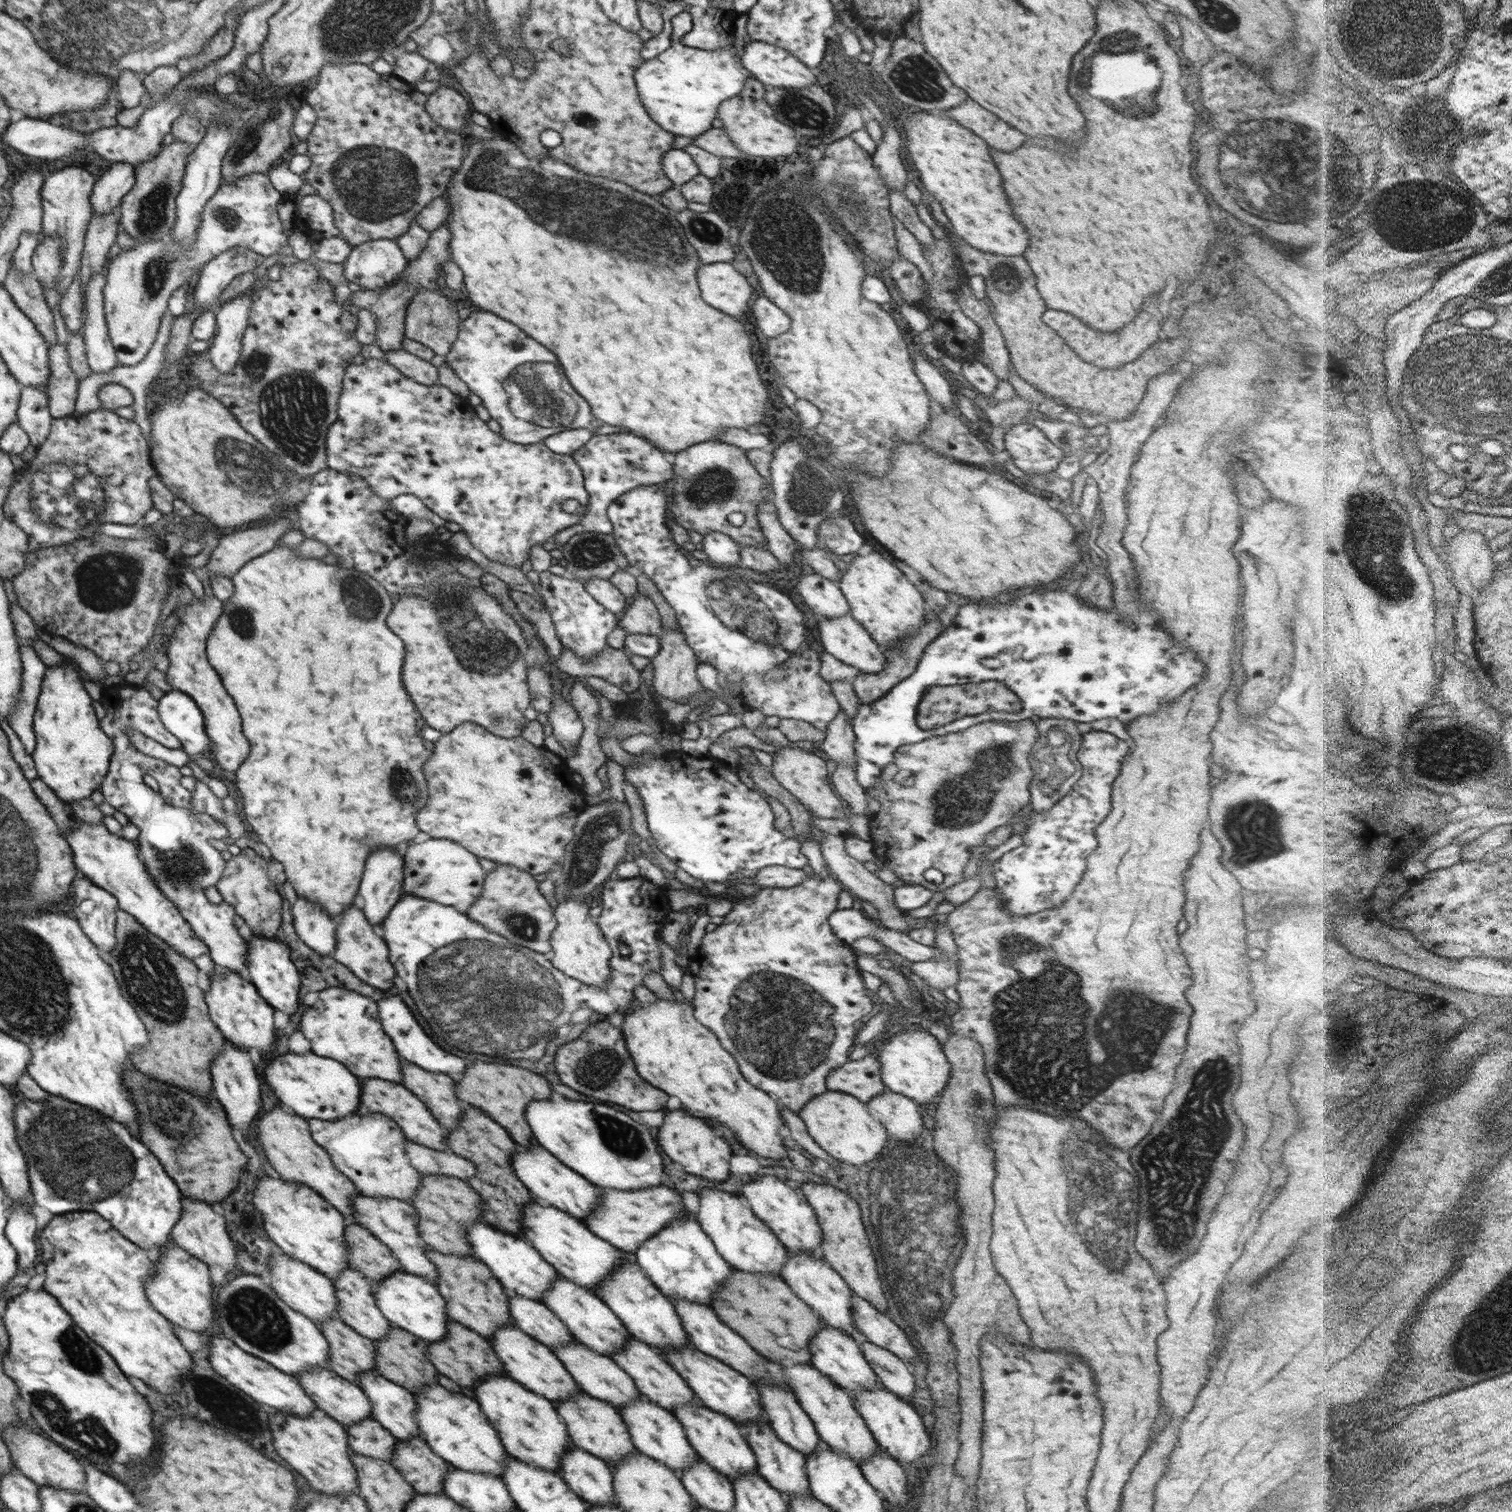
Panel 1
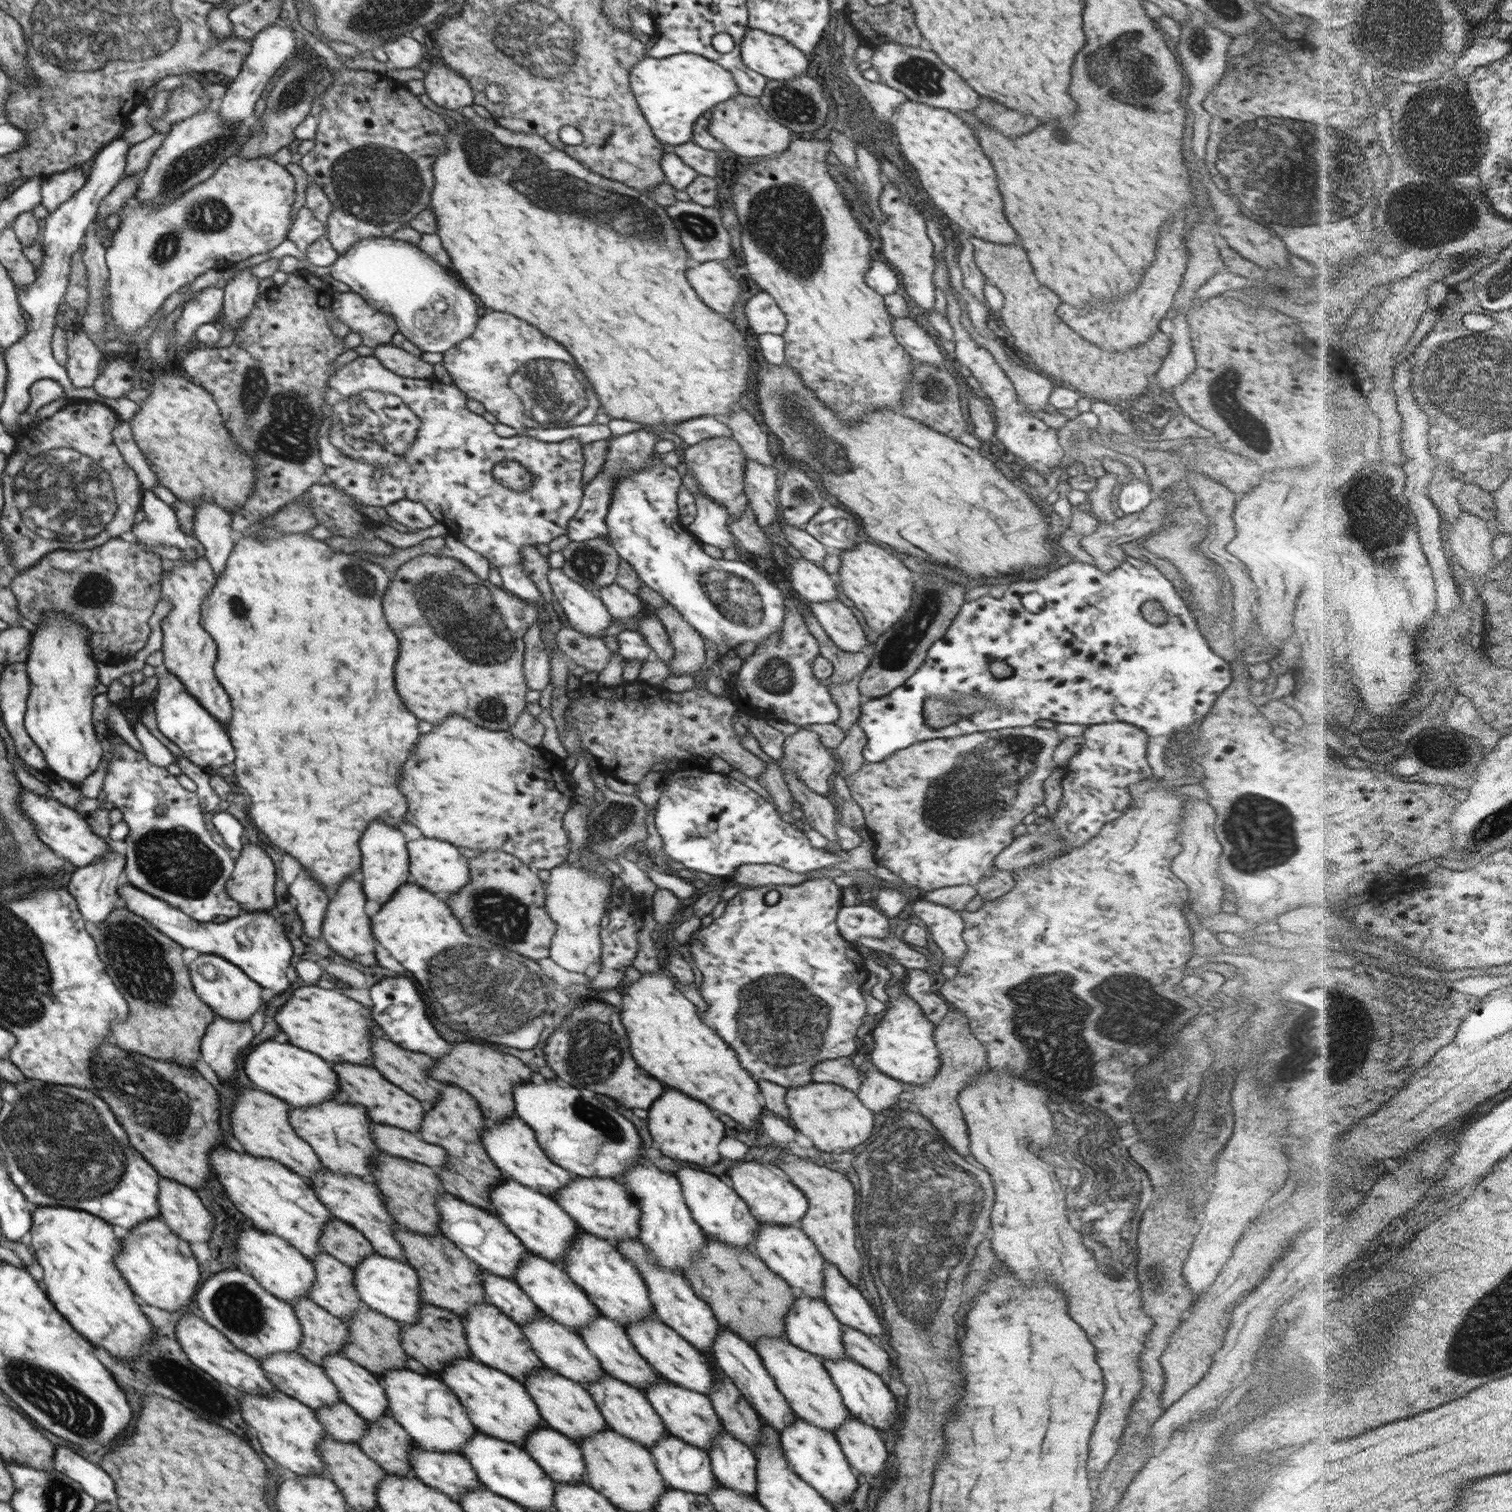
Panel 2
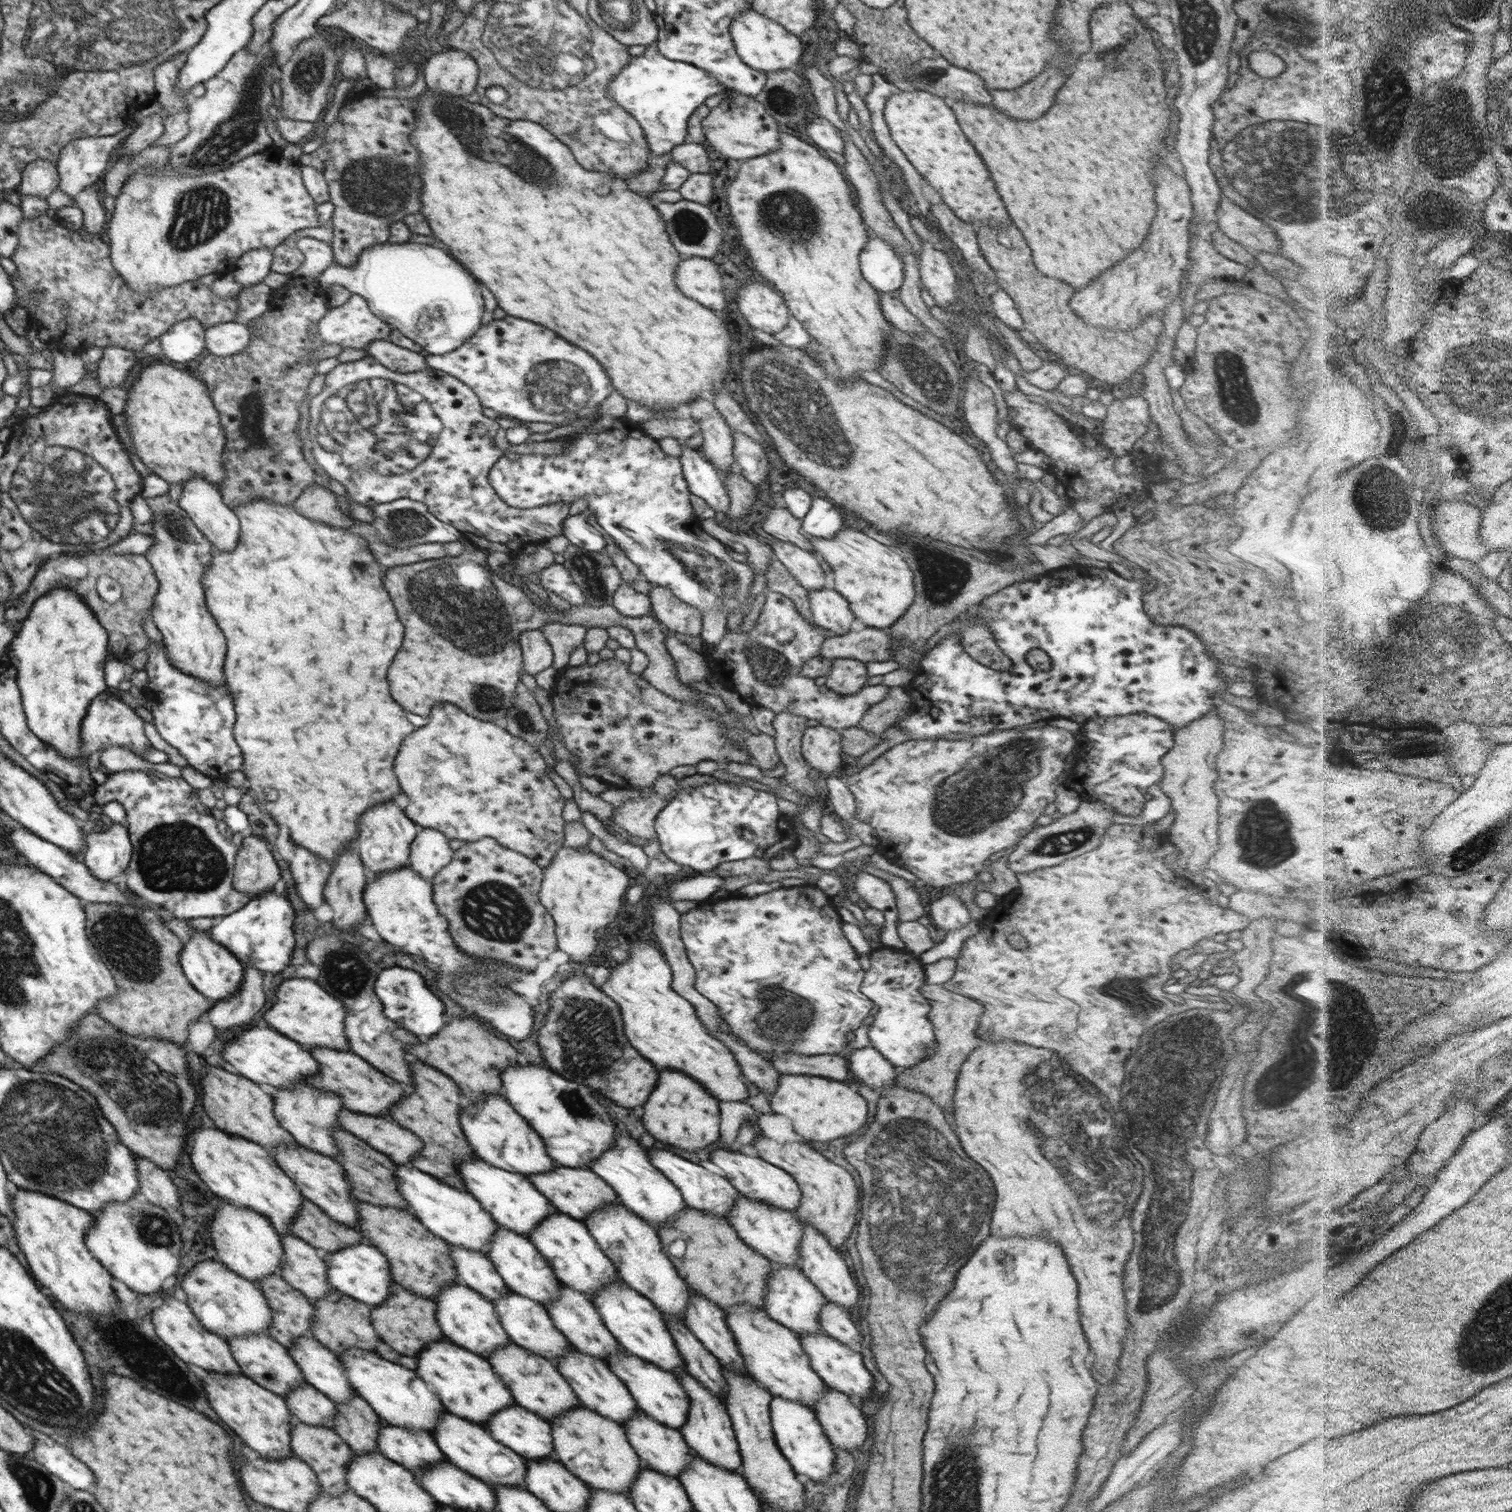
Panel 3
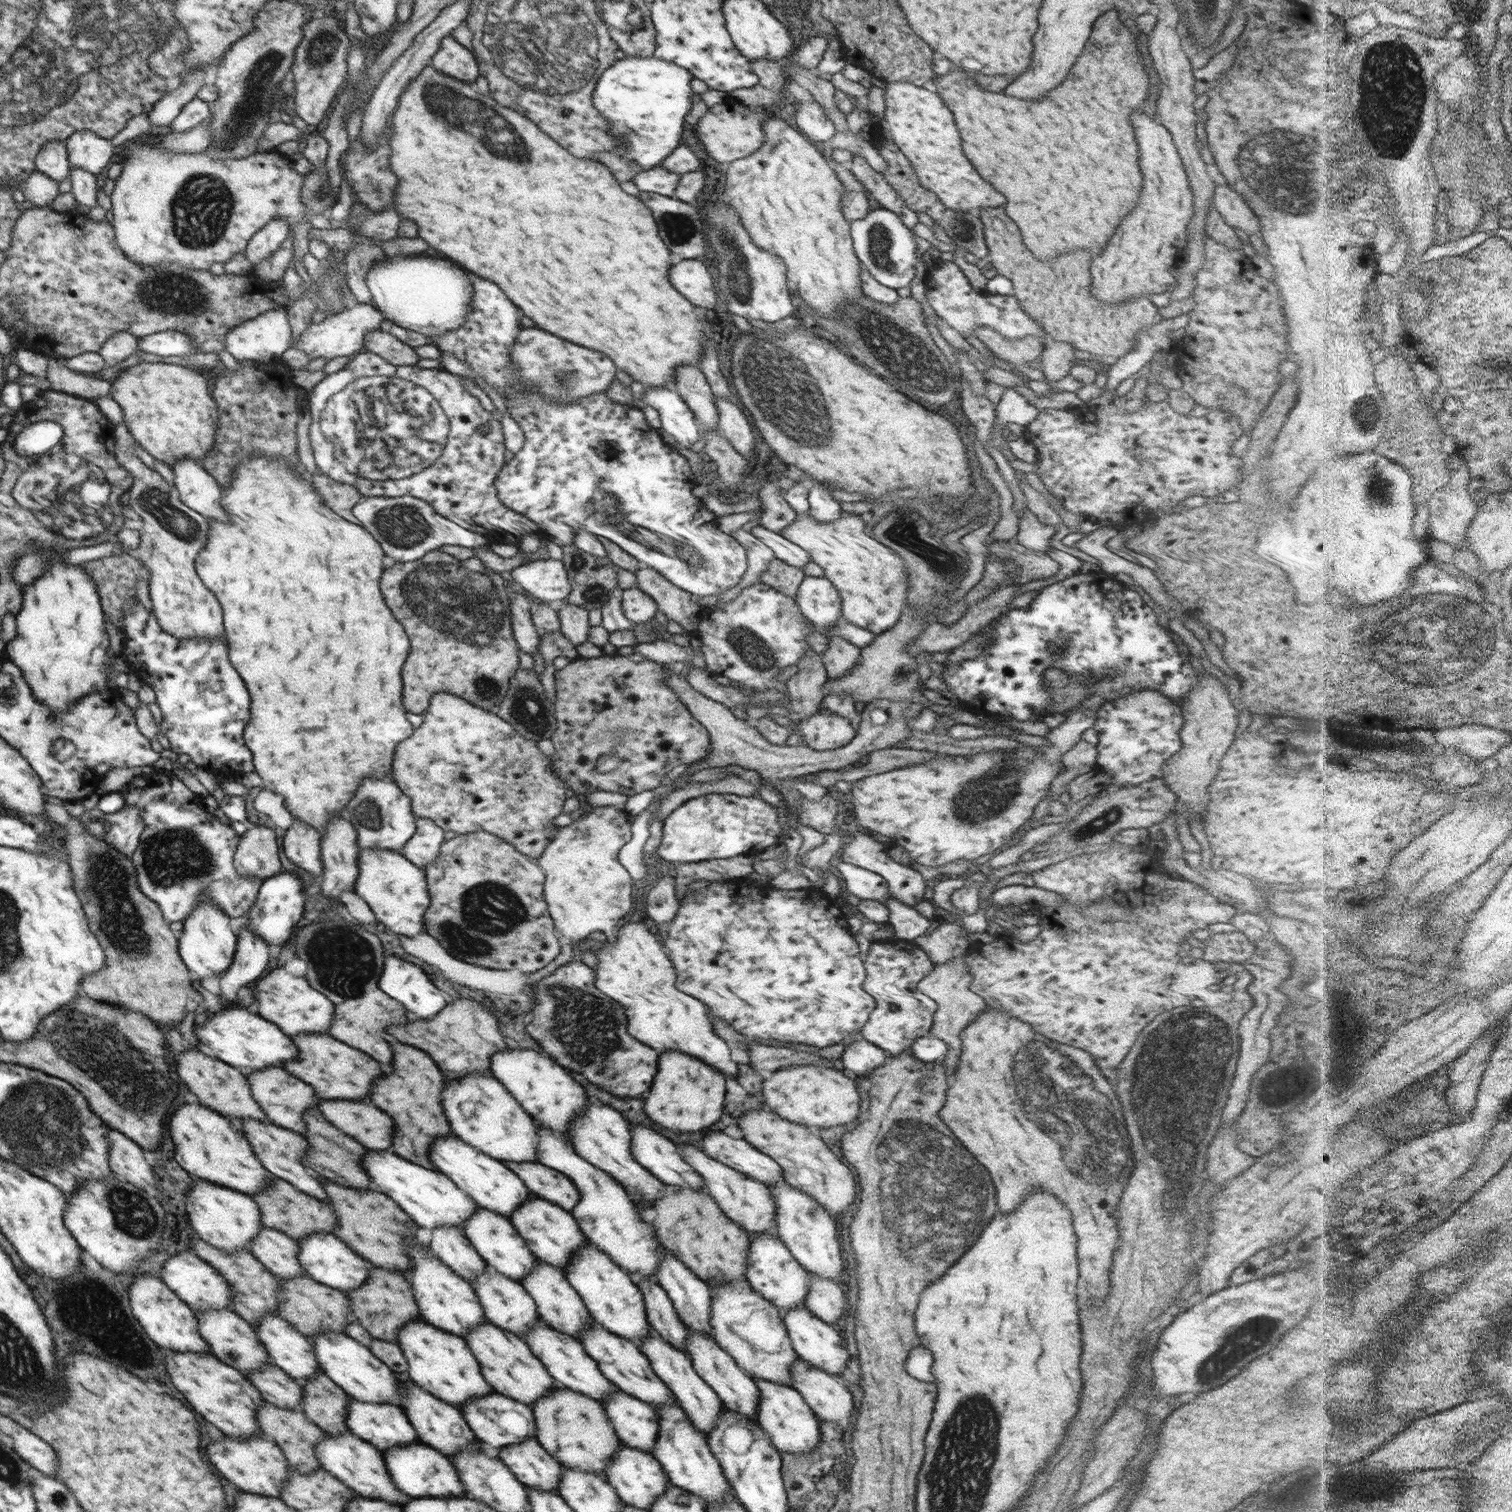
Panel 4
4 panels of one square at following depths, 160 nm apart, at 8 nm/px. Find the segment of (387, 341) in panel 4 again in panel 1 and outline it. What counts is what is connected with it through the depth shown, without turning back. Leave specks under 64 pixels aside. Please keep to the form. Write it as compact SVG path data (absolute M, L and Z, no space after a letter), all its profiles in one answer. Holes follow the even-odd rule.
M402 348L395 351L385 351L385 357L388 363L412 381L426 386L439 384L438 369L430 361L422 360Z

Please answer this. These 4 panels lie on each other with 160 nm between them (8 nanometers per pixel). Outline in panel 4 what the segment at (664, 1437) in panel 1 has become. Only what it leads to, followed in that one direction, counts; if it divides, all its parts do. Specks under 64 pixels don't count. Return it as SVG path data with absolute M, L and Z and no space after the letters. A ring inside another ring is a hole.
M543 1321L535 1322L535 1325L525 1335L523 1340L530 1347L530 1351L538 1357L558 1385L585 1394L600 1402L618 1390L617 1386L602 1374L597 1362L584 1351L582 1344L576 1338L566 1336L567 1334Z

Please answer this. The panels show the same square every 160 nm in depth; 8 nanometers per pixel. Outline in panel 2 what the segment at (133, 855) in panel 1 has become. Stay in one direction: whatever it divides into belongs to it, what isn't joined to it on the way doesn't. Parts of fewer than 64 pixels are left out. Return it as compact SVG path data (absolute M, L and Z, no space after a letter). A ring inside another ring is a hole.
M24 788L20 792L18 805L22 805L21 812L24 812L30 820L33 820L33 825L37 828L37 835L40 836L40 839L54 849L58 856L68 860L73 869L94 866L94 862L98 862L100 858L106 856L105 854L108 851L112 850L110 843L108 844L104 838L92 831L83 815L61 804L56 799L38 796L38 794Z

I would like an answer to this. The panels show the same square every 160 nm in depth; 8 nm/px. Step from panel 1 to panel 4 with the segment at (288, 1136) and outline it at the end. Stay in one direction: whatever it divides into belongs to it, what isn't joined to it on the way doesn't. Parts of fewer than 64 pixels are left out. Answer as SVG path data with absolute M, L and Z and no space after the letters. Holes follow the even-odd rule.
M200 1049L186 1050L176 1057L176 1074L188 1088L198 1096L202 1106L208 1106L217 1113L239 1124L244 1119L254 1119L270 1123L262 1107L254 1100L247 1077L231 1064L211 1058Z

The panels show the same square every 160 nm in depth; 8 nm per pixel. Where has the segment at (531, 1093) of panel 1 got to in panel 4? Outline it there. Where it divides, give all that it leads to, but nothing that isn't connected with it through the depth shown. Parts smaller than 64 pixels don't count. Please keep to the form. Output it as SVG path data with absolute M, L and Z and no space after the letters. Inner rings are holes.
M456 998L429 1019L411 1018L406 1024L391 1024L386 1032L401 1043L427 1052L442 1072L463 1069L464 1076L490 1073L491 1056L507 1048L504 1036L498 1032L496 1016L486 1006L464 998Z

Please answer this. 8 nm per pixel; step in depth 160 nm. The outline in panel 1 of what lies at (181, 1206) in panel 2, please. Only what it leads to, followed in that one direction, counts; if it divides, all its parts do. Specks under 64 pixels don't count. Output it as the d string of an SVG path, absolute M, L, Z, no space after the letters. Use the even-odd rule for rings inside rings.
M182 1197L181 1202L182 1214L180 1214L180 1220L176 1222L176 1226L172 1227L172 1241L208 1266L218 1265L226 1272L234 1272L236 1270L236 1244L226 1231L224 1216L216 1214L211 1204L206 1204L206 1201Z

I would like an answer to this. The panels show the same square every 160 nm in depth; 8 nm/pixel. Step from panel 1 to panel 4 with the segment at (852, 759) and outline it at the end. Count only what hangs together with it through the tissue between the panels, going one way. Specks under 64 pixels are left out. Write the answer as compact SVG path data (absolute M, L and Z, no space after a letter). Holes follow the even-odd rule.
M828 635L829 643L823 652L823 663L828 680L837 679L850 672L859 663L861 648L840 635Z

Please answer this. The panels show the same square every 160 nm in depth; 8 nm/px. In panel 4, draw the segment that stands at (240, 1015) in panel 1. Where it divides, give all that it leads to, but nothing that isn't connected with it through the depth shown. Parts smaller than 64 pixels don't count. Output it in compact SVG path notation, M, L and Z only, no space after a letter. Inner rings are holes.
M202 895L199 905L183 920L183 929L179 936L179 953L189 971L192 970L192 980L200 982L206 976L220 974L232 964L237 947L237 936L230 929L230 918L208 895Z

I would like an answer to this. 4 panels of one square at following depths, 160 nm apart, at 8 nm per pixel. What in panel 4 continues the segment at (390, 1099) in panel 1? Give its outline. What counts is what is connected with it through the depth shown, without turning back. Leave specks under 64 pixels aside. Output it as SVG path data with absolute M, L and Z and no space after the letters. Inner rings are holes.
M298 1034L292 1040L298 1047L297 1059L286 1061L282 1067L314 1087L317 1098L368 1101L372 1083L384 1075L385 1067L369 1054L334 1040L328 1034Z

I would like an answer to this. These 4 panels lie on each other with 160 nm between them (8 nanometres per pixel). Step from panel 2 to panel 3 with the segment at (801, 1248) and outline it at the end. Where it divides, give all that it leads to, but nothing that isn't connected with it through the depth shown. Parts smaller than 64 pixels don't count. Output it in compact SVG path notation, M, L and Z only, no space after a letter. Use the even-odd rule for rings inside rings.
M740 1194L736 1199L736 1206L732 1206L730 1209L728 1222L735 1228L735 1232L744 1244L764 1255L771 1260L772 1264L800 1269L798 1248L800 1248L804 1231L795 1214L776 1208L776 1206L762 1204L762 1201Z

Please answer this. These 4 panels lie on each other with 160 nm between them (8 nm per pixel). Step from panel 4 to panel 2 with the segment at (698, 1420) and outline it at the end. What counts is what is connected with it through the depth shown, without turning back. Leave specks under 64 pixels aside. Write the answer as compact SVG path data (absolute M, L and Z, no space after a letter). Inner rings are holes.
M722 1431L713 1447L706 1451L720 1485L757 1500L757 1457L750 1447L735 1439L728 1431Z

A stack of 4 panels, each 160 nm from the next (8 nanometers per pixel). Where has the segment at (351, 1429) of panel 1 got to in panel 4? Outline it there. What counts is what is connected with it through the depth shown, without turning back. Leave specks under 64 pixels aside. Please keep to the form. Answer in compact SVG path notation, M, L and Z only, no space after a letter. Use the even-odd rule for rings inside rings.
M268 1363L259 1371L246 1374L246 1377L260 1391L266 1403L272 1403L280 1408L301 1410L303 1388L282 1369Z

